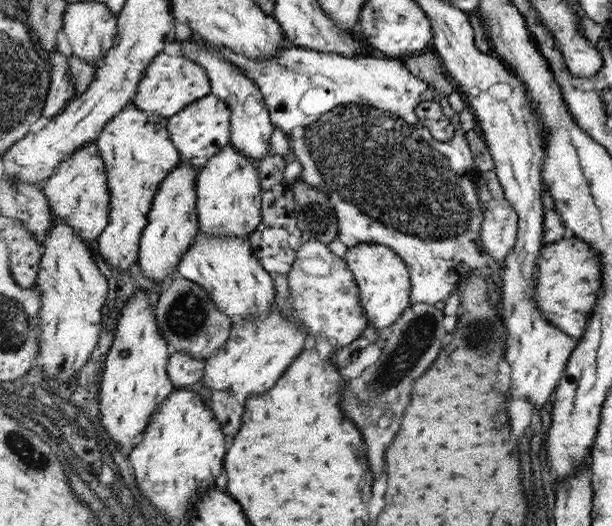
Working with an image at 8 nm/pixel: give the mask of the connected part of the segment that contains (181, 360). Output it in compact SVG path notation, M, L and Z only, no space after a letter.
M174 352L169 364L169 375L178 389L199 383L207 371L207 359L197 359L185 352Z

